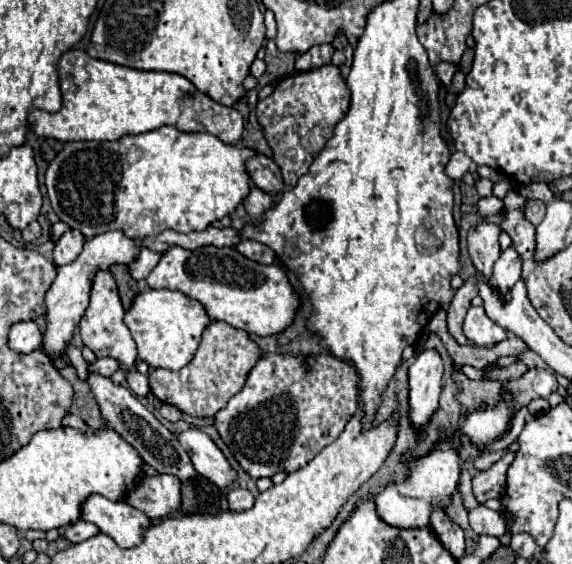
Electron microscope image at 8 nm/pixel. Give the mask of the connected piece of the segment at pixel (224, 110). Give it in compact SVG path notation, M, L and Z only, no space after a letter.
M72 49L60 57L60 89L62 89L62 109L56 113L44 113L32 109L28 115L28 123L34 135L52 137L58 141L118 141L124 135L140 135L154 131L162 125L176 125L180 131L206 131L220 137L224 143L238 143L244 133L244 117L234 107L224 107L212 101L208 95L200 93L186 77L178 73L164 71L138 71L122 65L114 65L108 61L92 59L86 51Z

